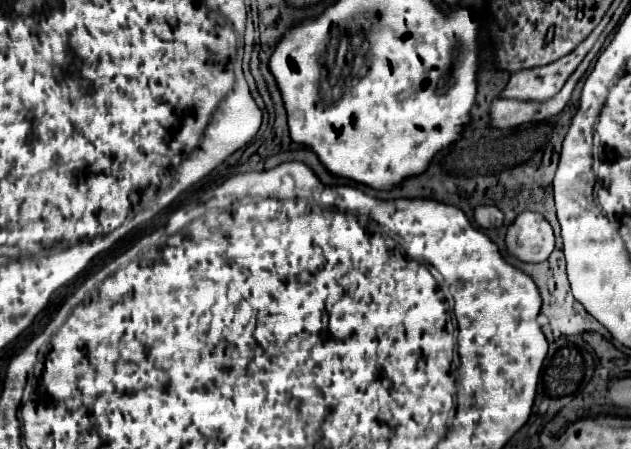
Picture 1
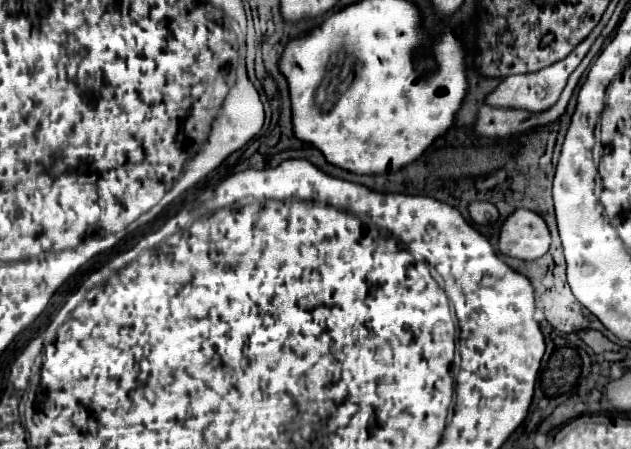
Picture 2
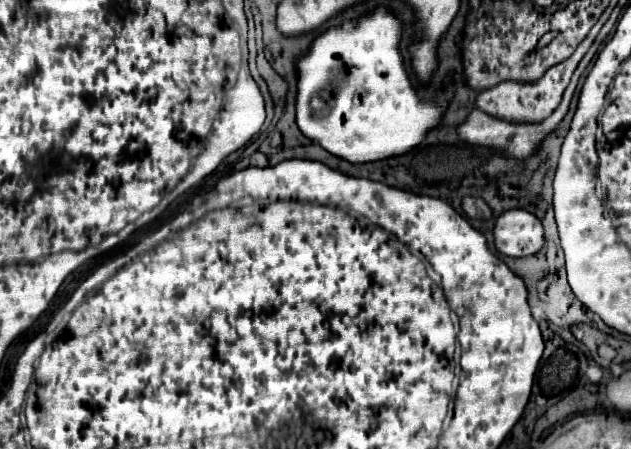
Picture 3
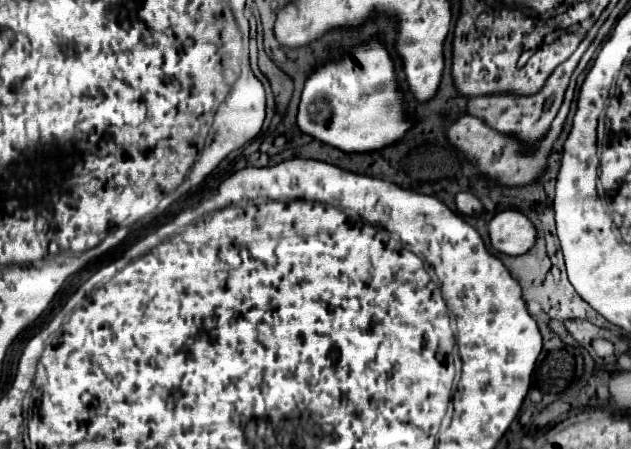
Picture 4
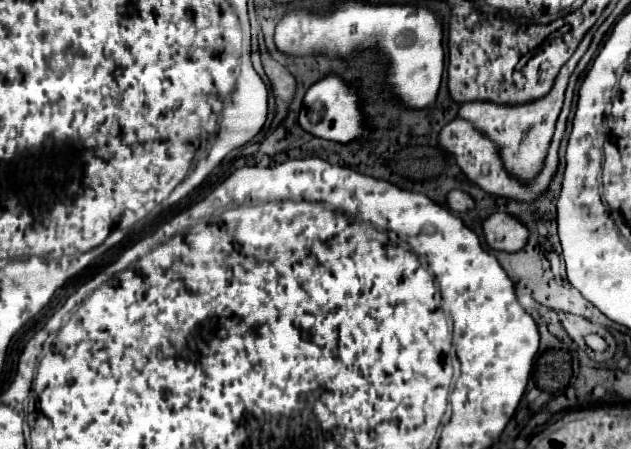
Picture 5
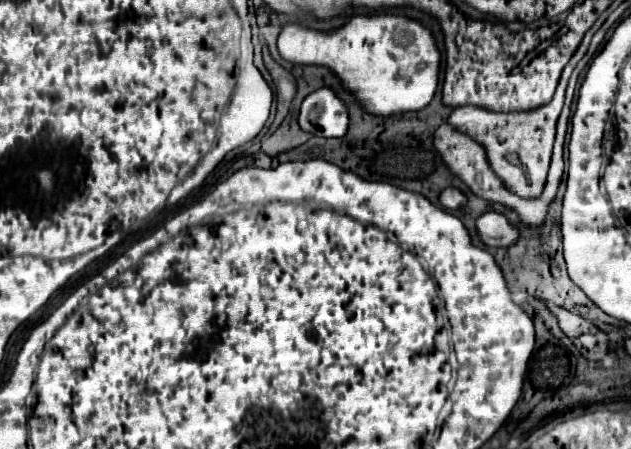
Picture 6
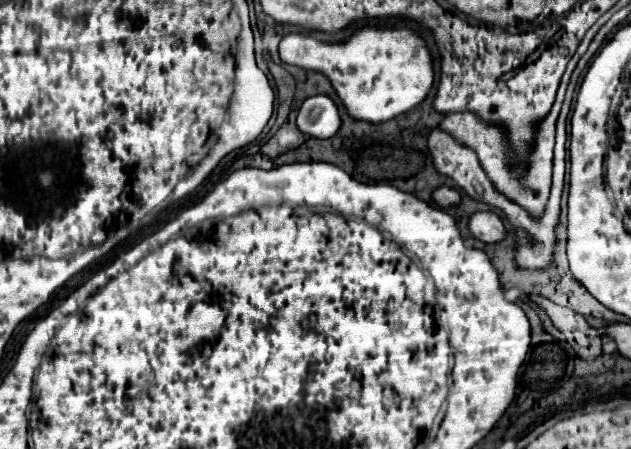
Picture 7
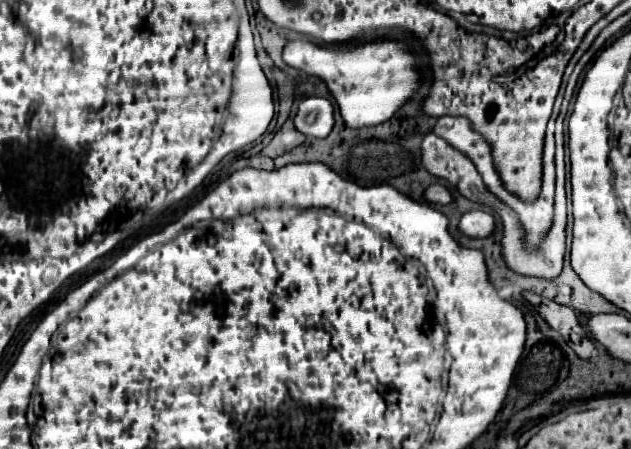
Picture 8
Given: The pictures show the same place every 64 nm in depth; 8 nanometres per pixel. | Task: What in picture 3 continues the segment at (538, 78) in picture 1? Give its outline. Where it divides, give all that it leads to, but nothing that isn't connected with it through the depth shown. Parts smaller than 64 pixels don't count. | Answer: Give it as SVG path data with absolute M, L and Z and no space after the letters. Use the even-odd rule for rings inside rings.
M598 26L592 28L592 32L580 42L580 46L576 48L576 52L564 60L562 64L556 64L554 68L550 68L550 72L546 72L546 76L542 76L542 80L538 80L538 84L514 84L514 82L502 82L498 84L496 88L490 88L490 90L484 90L478 94L476 102L474 102L474 108L476 110L482 110L498 120L506 120L506 122L512 122L512 124L536 124L536 122L542 122L544 118L548 118L560 104L562 100L562 94L566 90L566 86L570 84L570 78L578 66L578 62L582 60L582 56L586 54L586 50L590 48L590 44L594 42L594 36L598 34Z

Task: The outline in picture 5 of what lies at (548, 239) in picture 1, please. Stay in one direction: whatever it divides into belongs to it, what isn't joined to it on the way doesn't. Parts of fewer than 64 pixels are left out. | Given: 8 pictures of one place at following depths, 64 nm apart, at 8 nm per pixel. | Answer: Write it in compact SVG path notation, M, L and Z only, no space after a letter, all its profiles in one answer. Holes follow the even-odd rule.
M496 212L482 222L484 240L494 250L516 252L526 244L528 230L514 216L506 212Z

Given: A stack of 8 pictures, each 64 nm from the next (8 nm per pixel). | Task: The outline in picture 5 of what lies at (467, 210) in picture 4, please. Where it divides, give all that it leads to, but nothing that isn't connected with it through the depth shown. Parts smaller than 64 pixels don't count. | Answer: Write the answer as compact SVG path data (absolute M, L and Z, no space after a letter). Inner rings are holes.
M450 190L446 194L446 202L454 212L466 212L466 210L474 208L474 200L462 190Z

